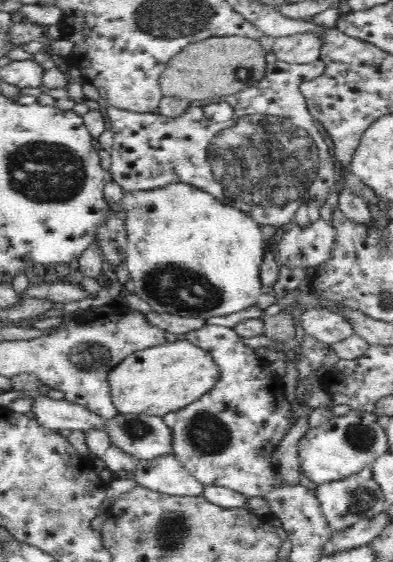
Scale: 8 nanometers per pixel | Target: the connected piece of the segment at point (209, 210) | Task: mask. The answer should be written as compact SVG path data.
M171 183L161 187L150 189L149 191L133 192L133 194L125 193L121 202L127 209L126 230L128 235L127 246L127 270L130 274L130 289L149 303L153 308L153 312L163 312L163 310L173 310L175 314L184 317L202 318L206 320L210 316L223 316L233 312L240 312L251 307L262 294L259 289L259 266L265 258L267 242L263 240L263 230L260 225L253 220L247 213L240 209L233 208L231 205L225 205L224 202L217 200L213 195L205 192L203 189L197 188L193 184Z

